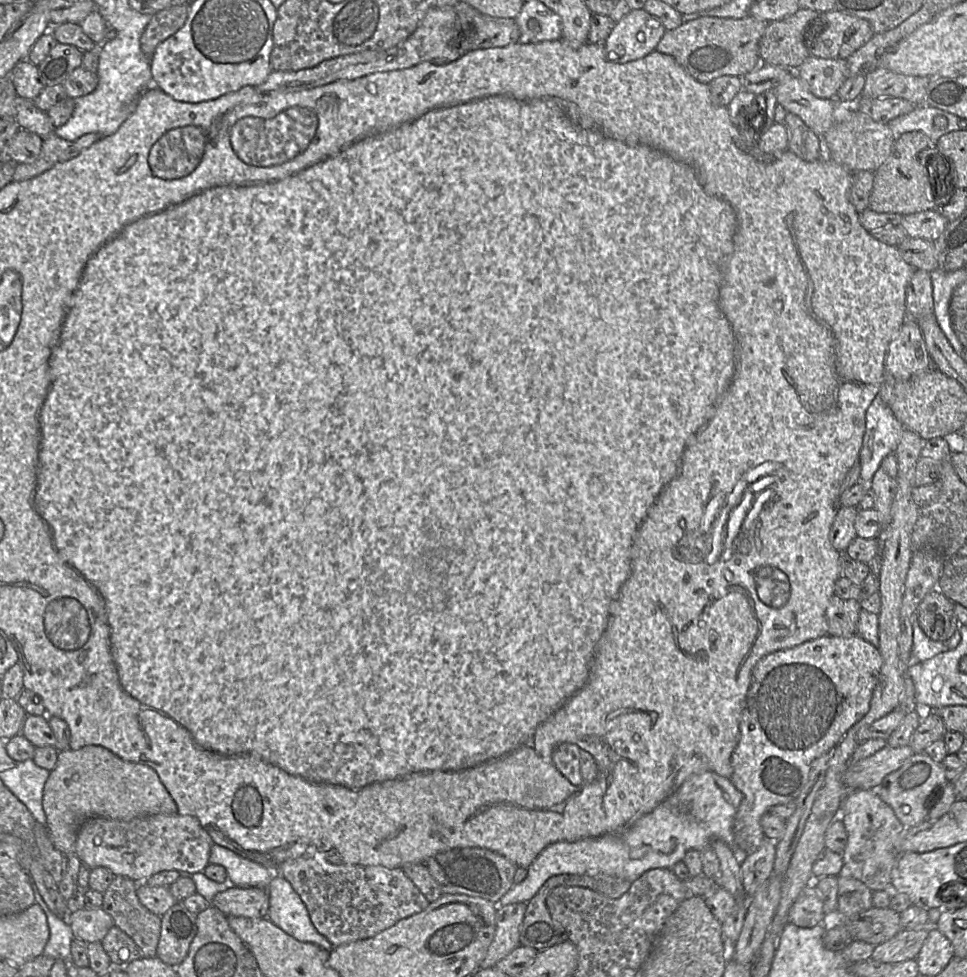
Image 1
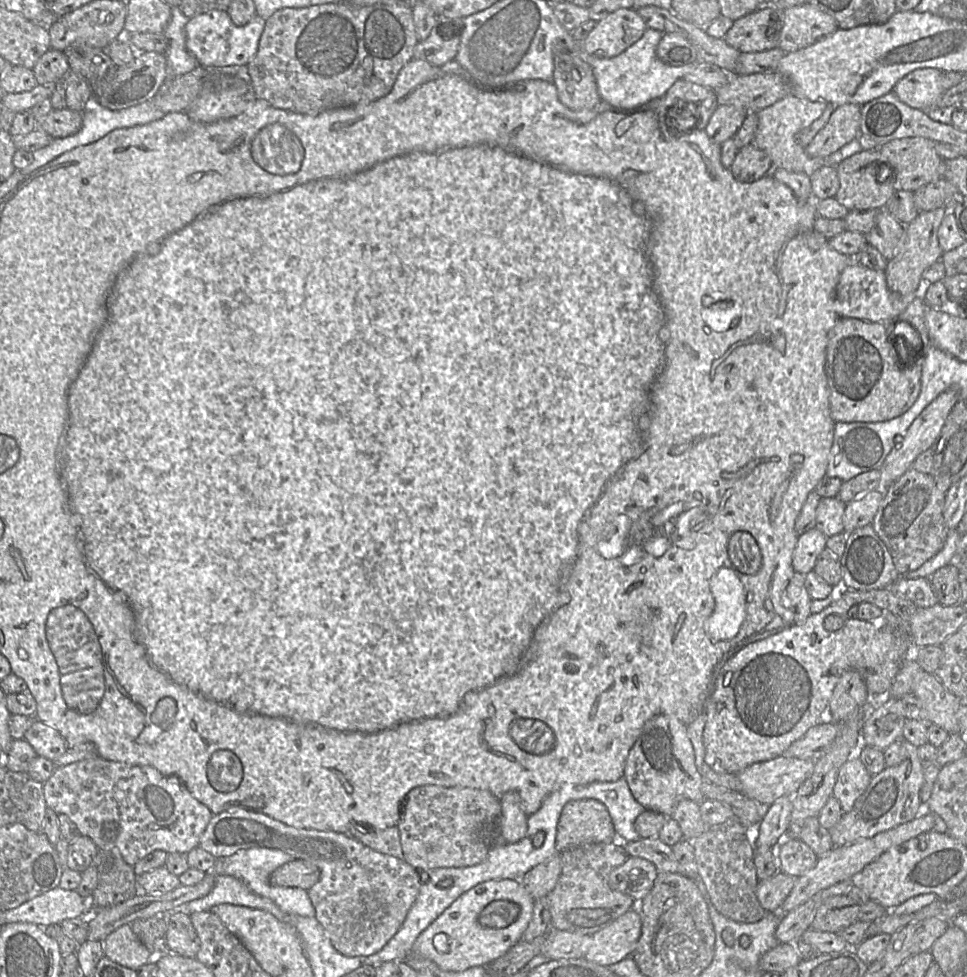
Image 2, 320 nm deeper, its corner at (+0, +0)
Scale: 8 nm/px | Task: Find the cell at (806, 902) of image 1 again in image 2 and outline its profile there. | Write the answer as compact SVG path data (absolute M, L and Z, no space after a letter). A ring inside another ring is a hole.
M777 871L768 879L758 880L756 897L763 910L767 913L777 913L792 890L795 879L792 876Z

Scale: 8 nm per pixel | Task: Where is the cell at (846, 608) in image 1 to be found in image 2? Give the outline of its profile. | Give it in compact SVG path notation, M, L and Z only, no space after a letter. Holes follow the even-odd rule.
M795 572L782 593L782 604L793 613L794 624L802 624L811 614L812 599L806 590L804 576Z

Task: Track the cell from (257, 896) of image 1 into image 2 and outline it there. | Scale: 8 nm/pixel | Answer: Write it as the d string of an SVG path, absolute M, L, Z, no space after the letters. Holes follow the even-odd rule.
M293 860L276 869L269 877L269 883L275 887L301 888L308 891L319 881L319 869L305 861Z

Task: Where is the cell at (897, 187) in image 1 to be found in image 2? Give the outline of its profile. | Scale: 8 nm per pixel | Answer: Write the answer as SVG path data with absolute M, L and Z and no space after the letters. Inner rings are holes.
M878 149L864 150L850 156L836 165L836 170L840 186L834 198L849 211L885 209L895 192L896 171Z

